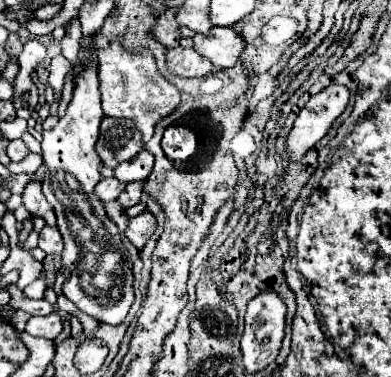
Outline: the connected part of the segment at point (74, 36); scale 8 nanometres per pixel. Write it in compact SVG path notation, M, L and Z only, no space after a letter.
M72 19L72 21L66 25L66 35L64 35L64 39L60 41L60 43L62 43L62 55L64 55L72 65L78 63L80 39L82 39L80 21L78 21L78 19Z

